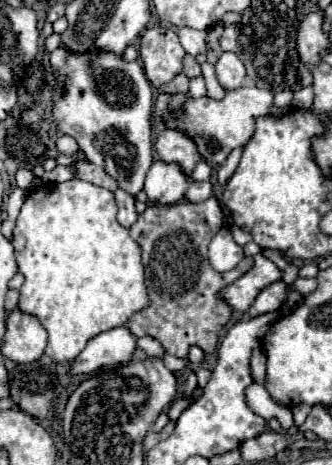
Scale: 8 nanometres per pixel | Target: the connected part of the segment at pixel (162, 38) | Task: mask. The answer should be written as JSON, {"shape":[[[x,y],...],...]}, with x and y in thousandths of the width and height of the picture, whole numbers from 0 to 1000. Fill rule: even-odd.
{"shape":[[[455,58],[425,75],[419,123],[431,131],[437,166],[461,187],[509,178],[527,161],[551,157],[557,105],[521,62]]]}

